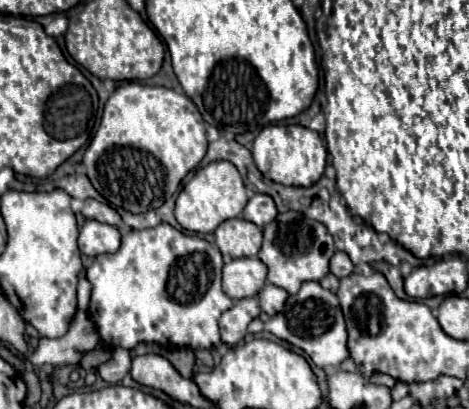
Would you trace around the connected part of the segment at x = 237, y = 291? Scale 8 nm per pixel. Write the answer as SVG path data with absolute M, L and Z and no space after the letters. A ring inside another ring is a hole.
M258 257L232 259L224 265L222 289L230 299L238 301L244 297L256 297L264 285L266 265Z

